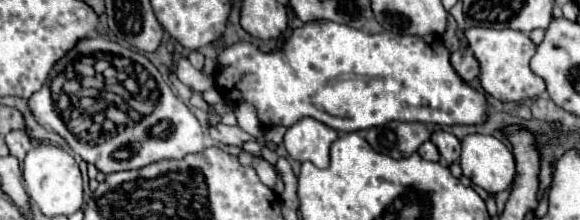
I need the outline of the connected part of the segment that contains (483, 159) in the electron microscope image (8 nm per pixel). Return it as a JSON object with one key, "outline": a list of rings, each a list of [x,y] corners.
{"outline":[[[472,134],[462,140],[462,156],[460,156],[460,166],[464,176],[472,180],[472,184],[484,188],[488,194],[498,194],[506,190],[512,180],[514,180],[514,156],[510,148],[500,142],[494,136],[482,136],[482,134]]]}

